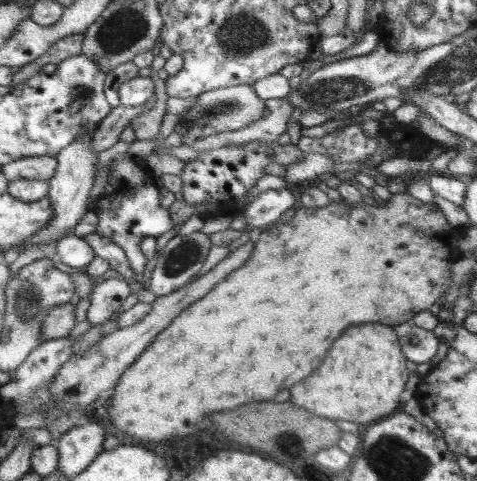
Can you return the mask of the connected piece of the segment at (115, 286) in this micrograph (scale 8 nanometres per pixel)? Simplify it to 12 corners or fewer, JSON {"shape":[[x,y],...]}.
{"shape":[[116,278],[94,283],[86,312],[91,326],[119,313],[132,293]]}

